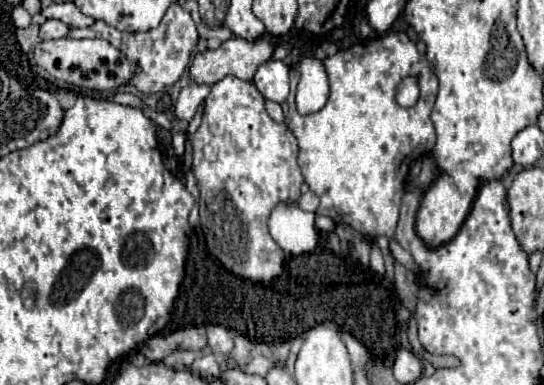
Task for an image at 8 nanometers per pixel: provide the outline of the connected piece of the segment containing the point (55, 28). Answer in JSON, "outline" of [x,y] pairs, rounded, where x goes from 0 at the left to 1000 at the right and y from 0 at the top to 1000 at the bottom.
{"outline":[[[85,52],[74,68],[74,99],[118,99],[125,88],[125,68],[110,52]]]}

